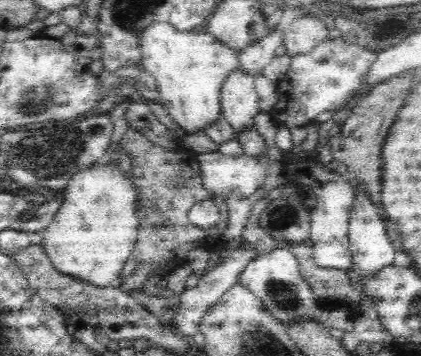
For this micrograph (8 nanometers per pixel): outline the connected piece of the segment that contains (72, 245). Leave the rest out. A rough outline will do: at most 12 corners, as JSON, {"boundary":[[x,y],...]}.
{"boundary":[[130,177],[66,183],[41,243],[60,273],[119,284],[140,223]]}

